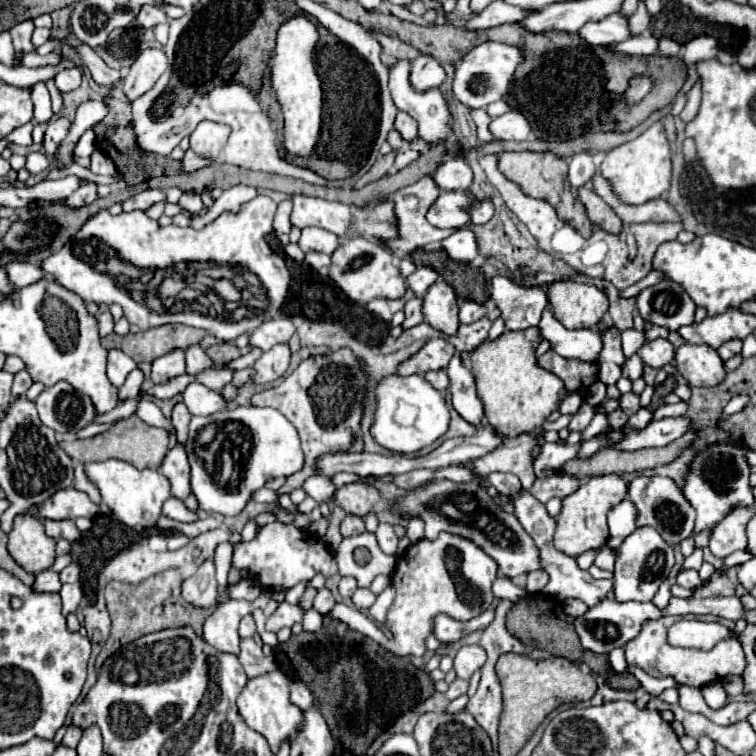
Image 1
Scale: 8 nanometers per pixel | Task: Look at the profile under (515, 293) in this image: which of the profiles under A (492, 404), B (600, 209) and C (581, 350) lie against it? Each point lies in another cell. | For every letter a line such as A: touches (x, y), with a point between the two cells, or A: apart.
A: touches (521, 330)
B: apart
C: touches (540, 314)

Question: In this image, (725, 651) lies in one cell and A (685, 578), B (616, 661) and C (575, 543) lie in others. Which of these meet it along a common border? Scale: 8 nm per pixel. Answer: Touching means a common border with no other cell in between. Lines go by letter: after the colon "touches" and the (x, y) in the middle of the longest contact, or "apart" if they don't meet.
A: apart
B: touches (625, 657)
C: apart

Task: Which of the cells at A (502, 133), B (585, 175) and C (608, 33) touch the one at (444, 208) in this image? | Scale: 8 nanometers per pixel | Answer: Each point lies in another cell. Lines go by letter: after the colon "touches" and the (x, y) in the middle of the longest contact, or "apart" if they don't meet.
A: apart
B: apart
C: apart

